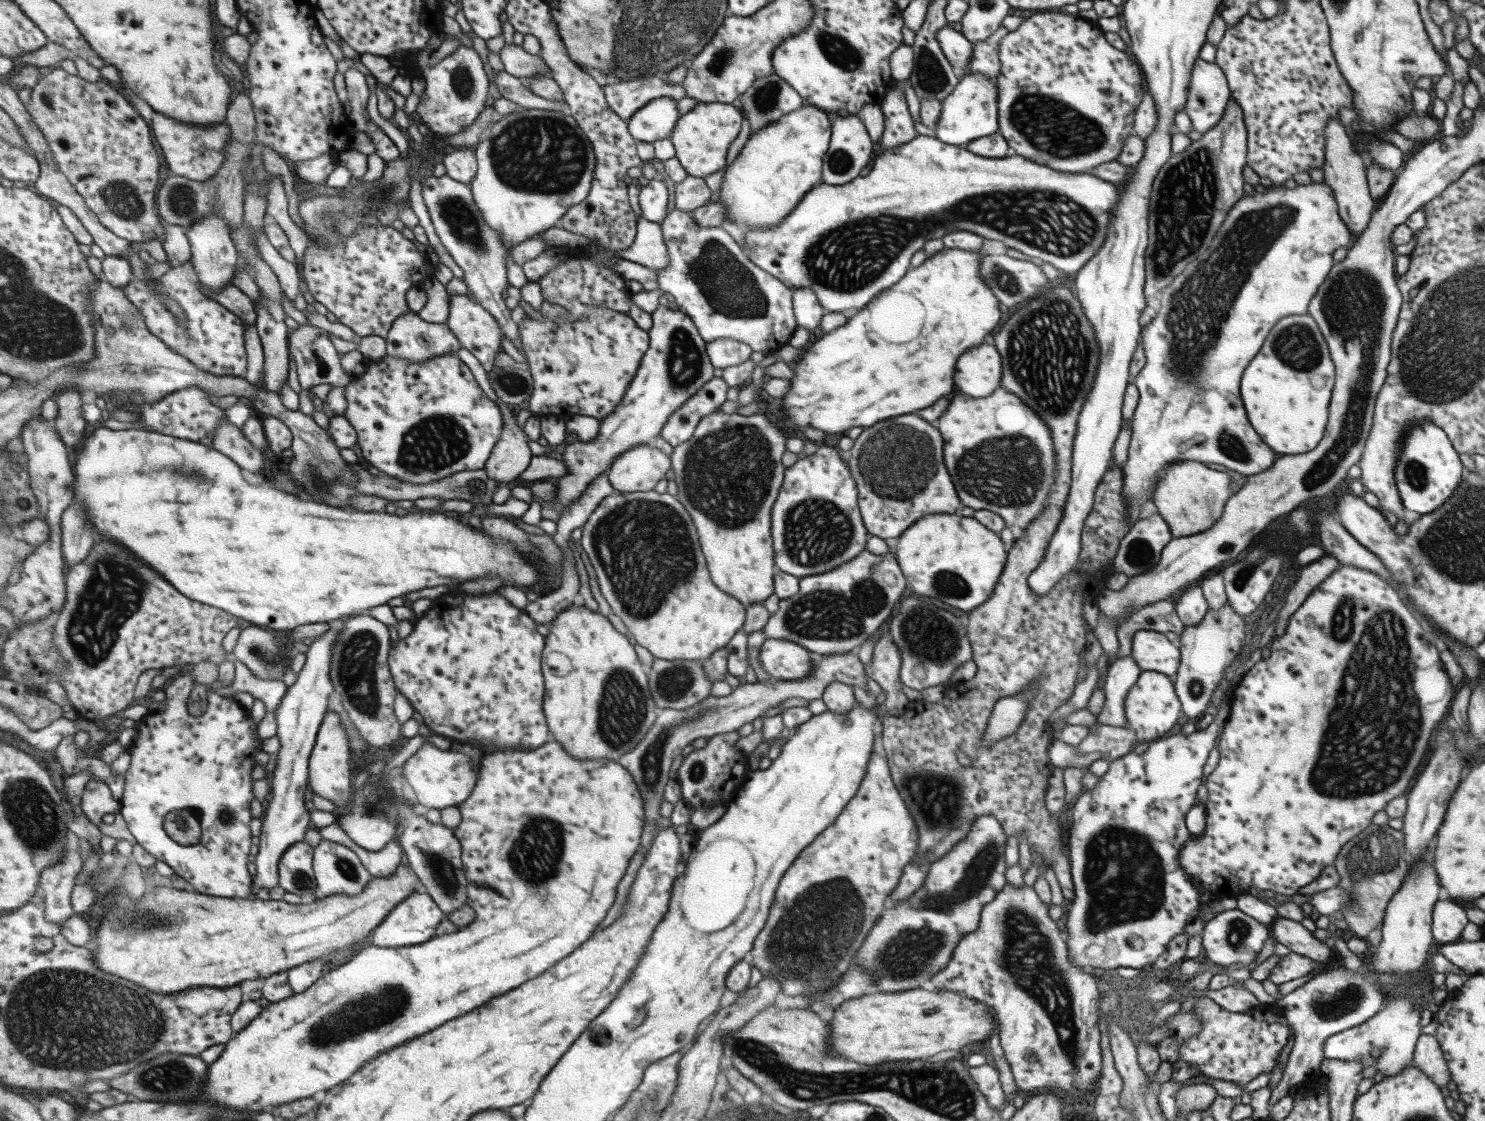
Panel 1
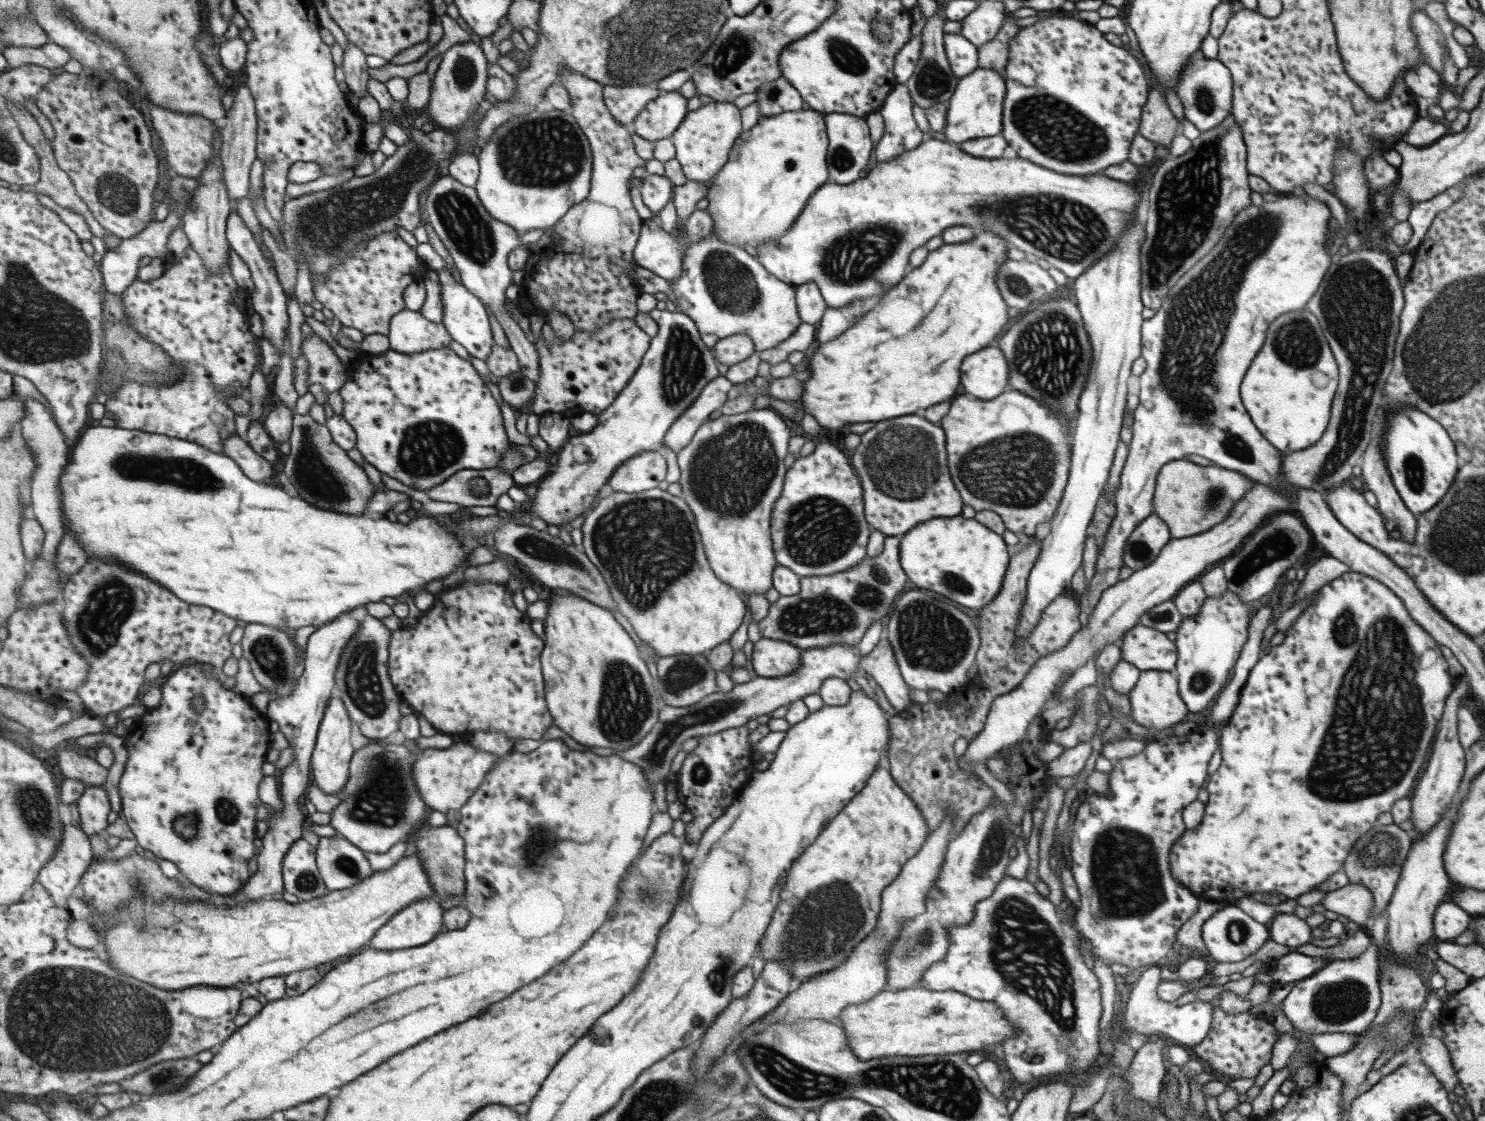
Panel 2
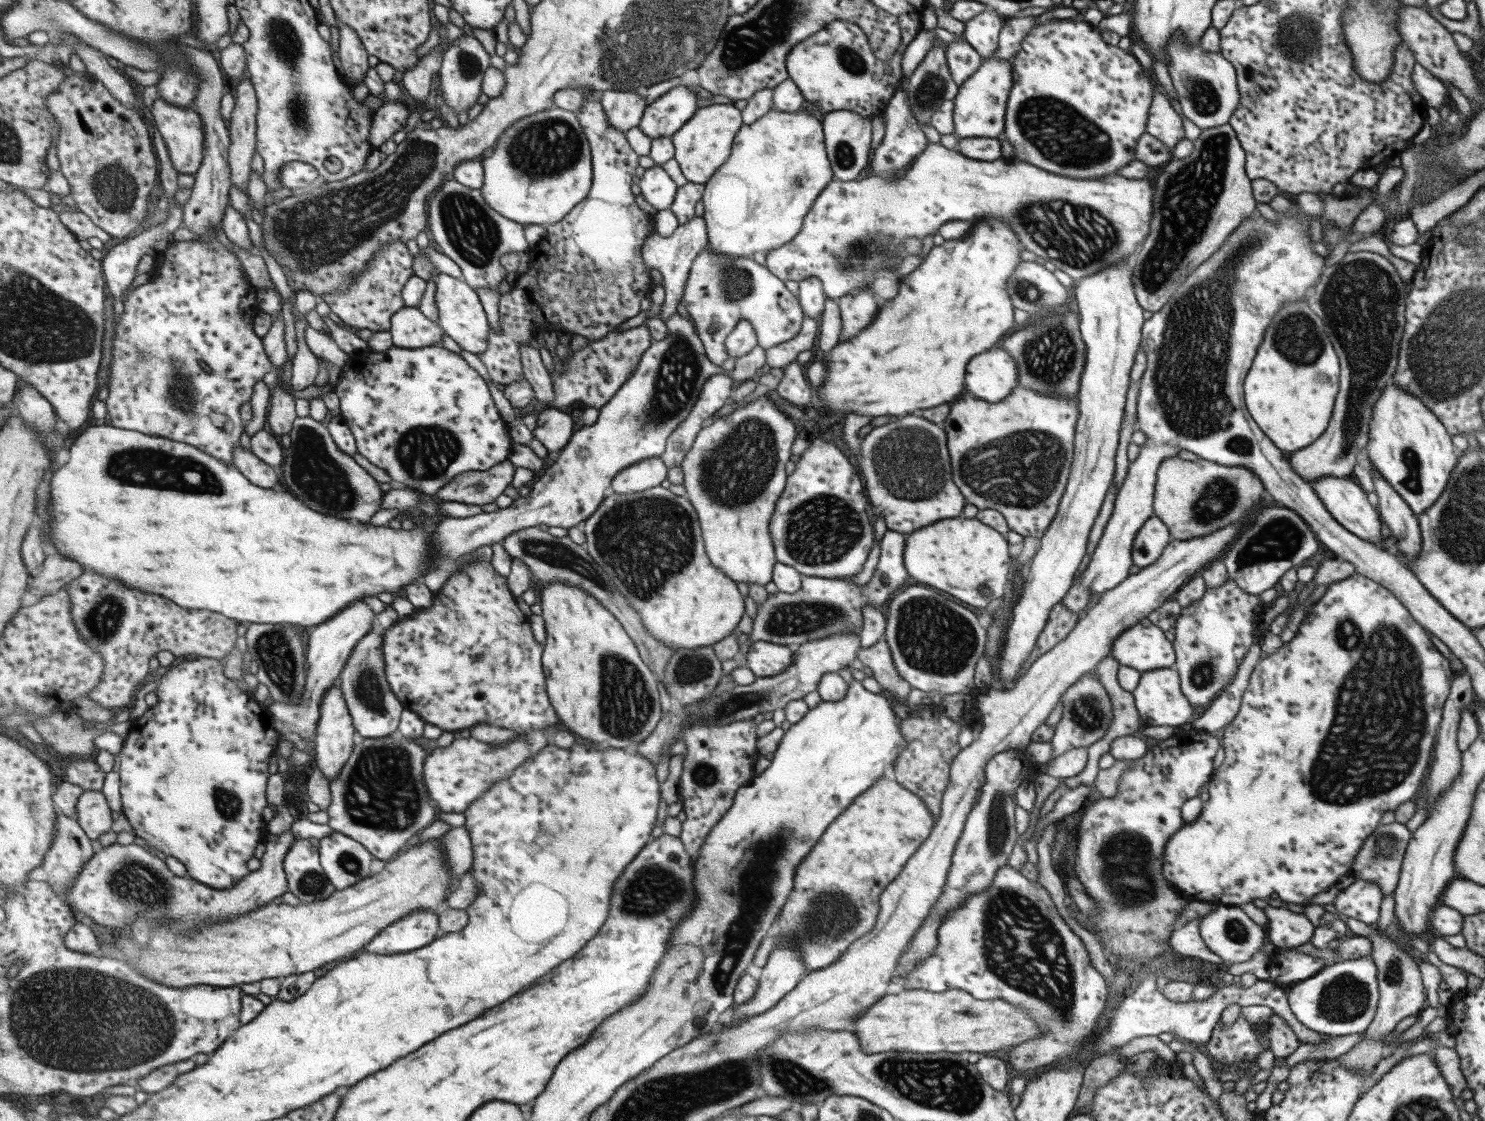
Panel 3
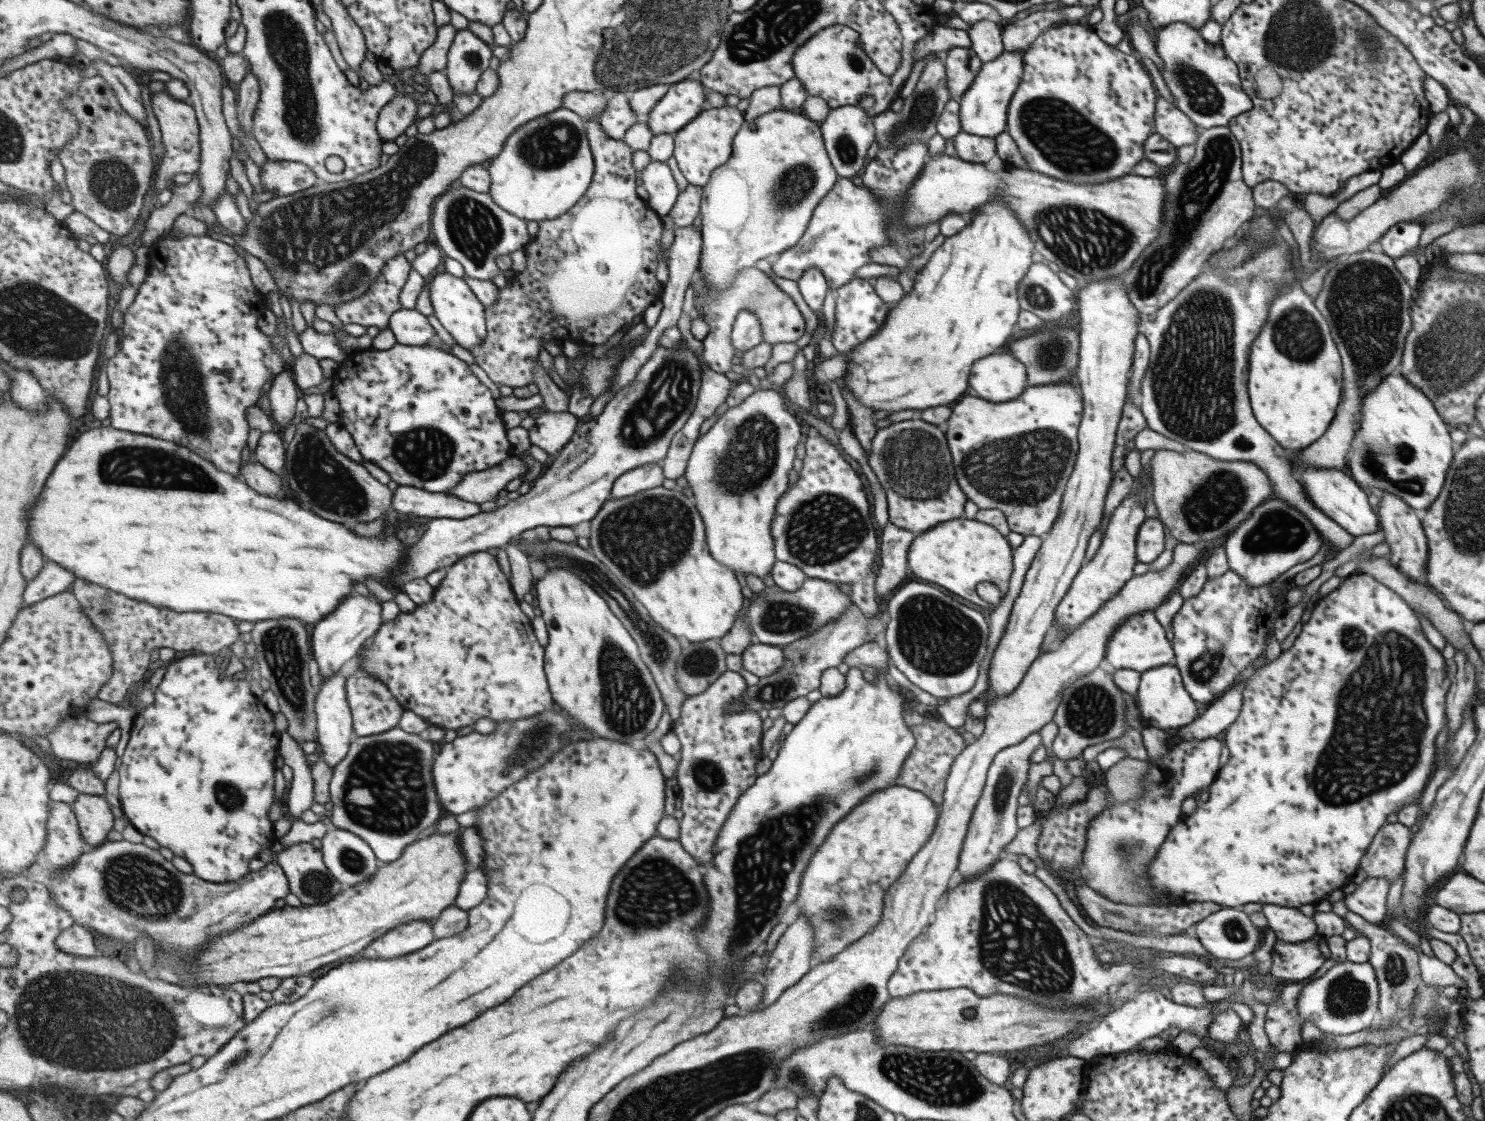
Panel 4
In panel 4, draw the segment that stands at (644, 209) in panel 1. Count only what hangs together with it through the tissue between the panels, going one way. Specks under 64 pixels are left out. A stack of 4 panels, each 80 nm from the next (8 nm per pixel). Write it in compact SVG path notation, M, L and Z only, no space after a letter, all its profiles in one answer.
M651 161L651 164L640 173L643 187L648 192L647 204L660 217L667 217L677 203L677 180L667 162Z

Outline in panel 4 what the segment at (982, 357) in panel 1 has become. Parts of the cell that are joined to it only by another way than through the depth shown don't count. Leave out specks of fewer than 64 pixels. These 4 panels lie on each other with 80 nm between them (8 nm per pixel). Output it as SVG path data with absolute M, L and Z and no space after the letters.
M1004 349L974 361L969 373L973 396L989 402L1017 398L1027 386L1025 368Z

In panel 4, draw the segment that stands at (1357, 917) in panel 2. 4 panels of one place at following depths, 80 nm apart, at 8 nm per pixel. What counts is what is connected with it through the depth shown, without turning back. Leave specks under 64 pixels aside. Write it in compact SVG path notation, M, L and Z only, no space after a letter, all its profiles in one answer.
M1367 877L1357 884L1351 894L1344 895L1341 900L1348 911L1359 914L1367 922L1383 922L1385 915L1385 901L1389 890L1390 880L1387 877Z

